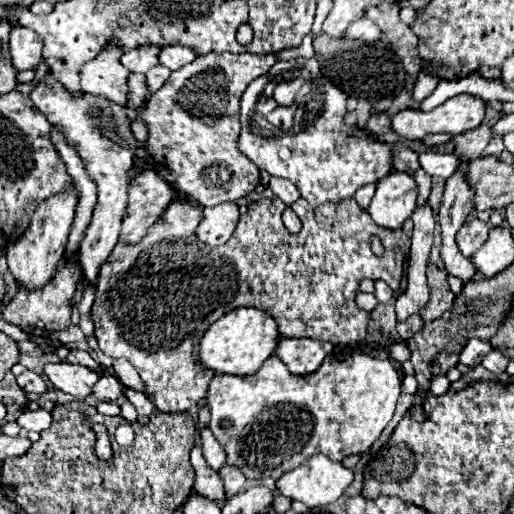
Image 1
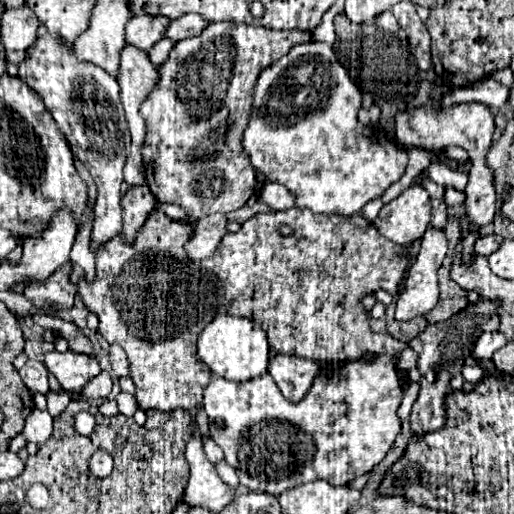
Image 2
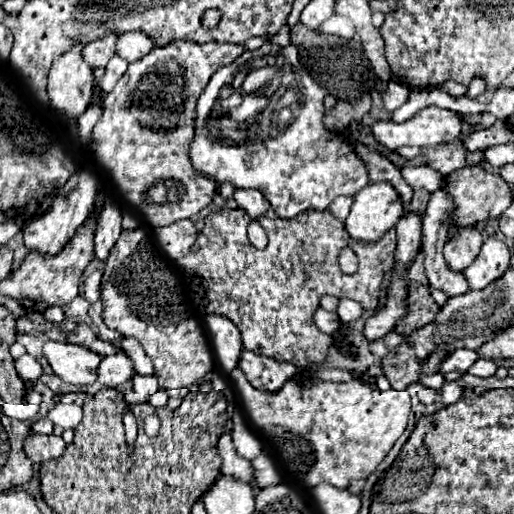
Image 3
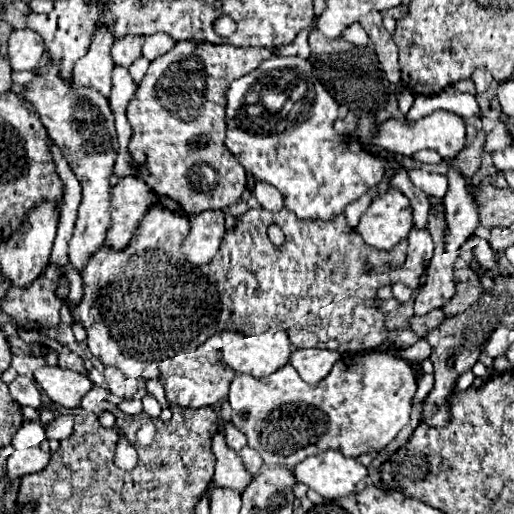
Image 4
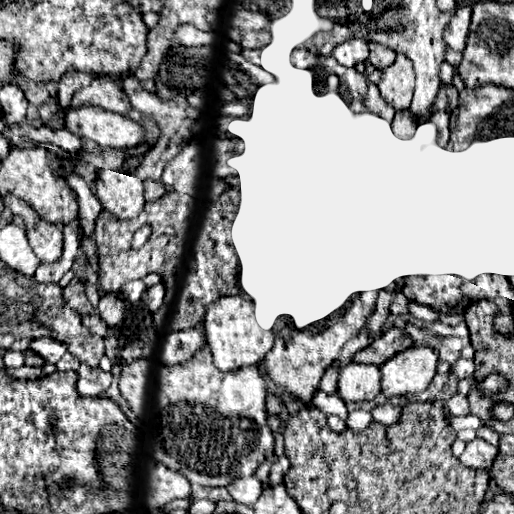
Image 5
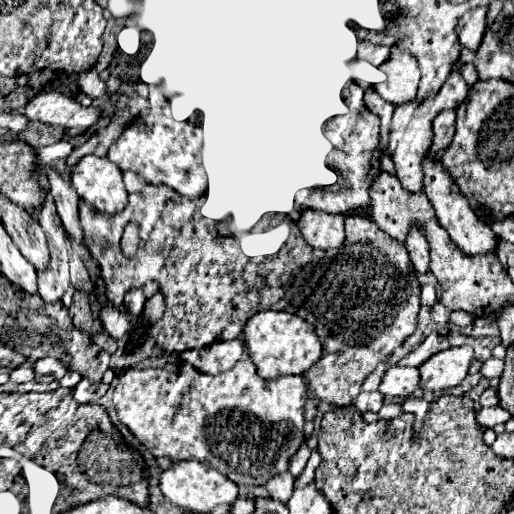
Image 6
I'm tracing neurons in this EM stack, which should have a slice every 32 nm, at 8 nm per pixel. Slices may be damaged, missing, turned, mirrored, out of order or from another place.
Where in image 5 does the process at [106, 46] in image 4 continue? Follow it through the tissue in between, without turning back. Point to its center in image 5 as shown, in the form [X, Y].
[397, 87]

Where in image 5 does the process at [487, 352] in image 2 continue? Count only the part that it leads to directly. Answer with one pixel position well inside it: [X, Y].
[51, 351]

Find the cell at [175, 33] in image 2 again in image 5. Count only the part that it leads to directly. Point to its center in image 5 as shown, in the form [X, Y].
[352, 52]

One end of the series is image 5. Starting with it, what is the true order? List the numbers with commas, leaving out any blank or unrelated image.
5, 6, 3, 1, 4, 2

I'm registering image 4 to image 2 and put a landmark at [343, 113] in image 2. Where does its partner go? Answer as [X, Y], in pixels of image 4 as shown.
[319, 123]

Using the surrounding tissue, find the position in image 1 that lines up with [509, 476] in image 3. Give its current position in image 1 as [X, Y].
[491, 475]

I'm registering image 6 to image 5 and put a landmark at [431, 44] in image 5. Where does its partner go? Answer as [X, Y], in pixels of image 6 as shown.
[438, 41]

